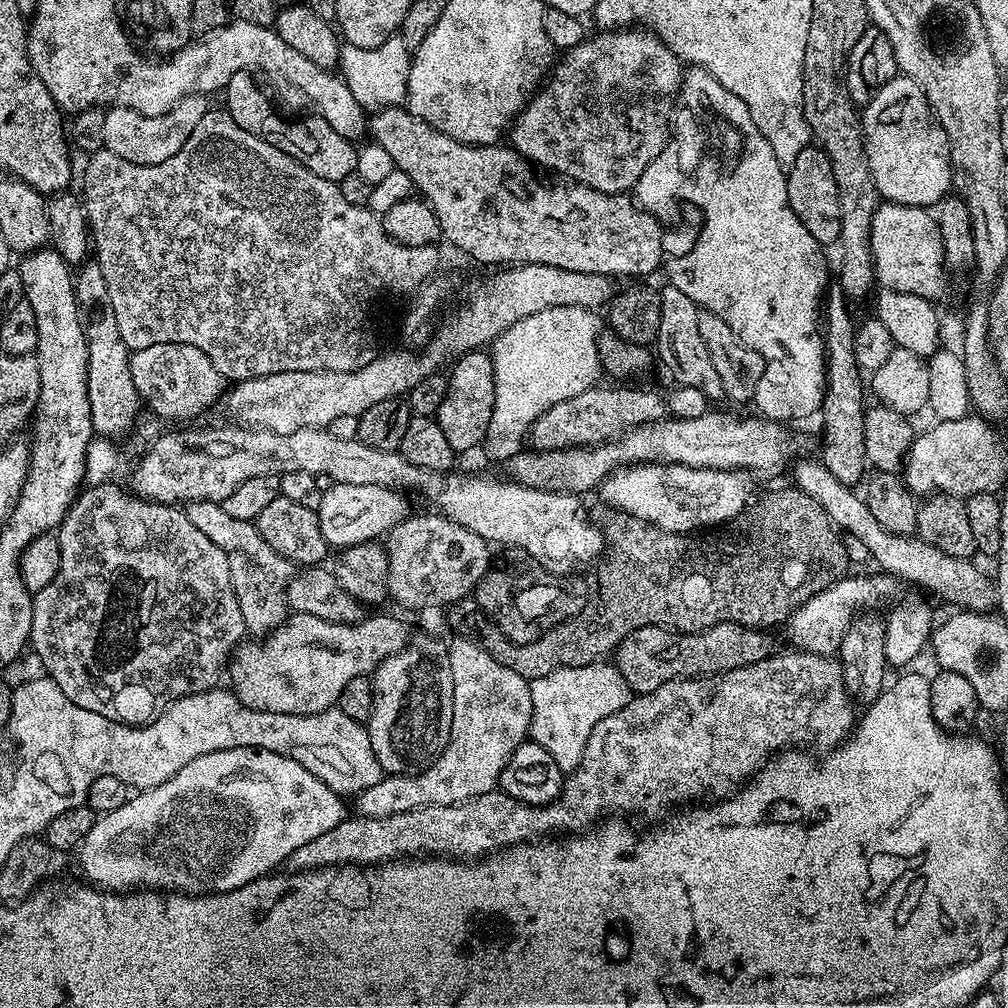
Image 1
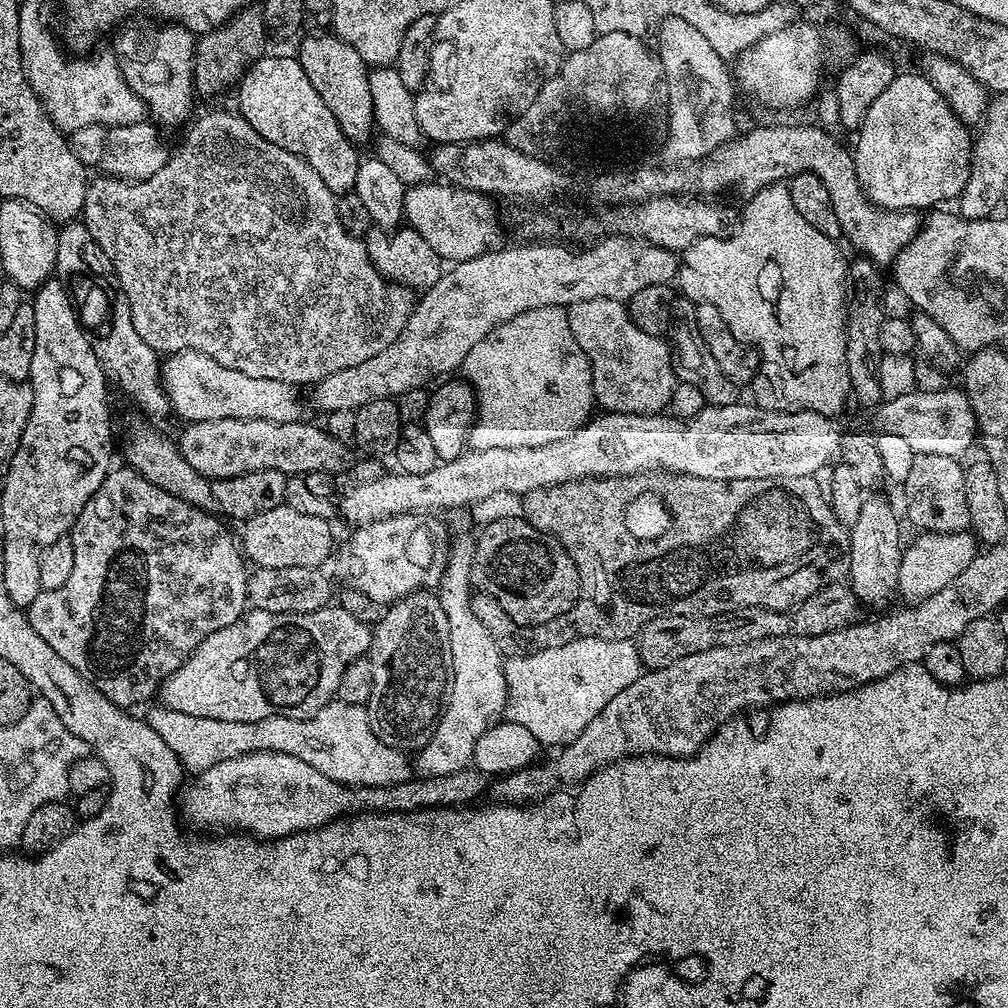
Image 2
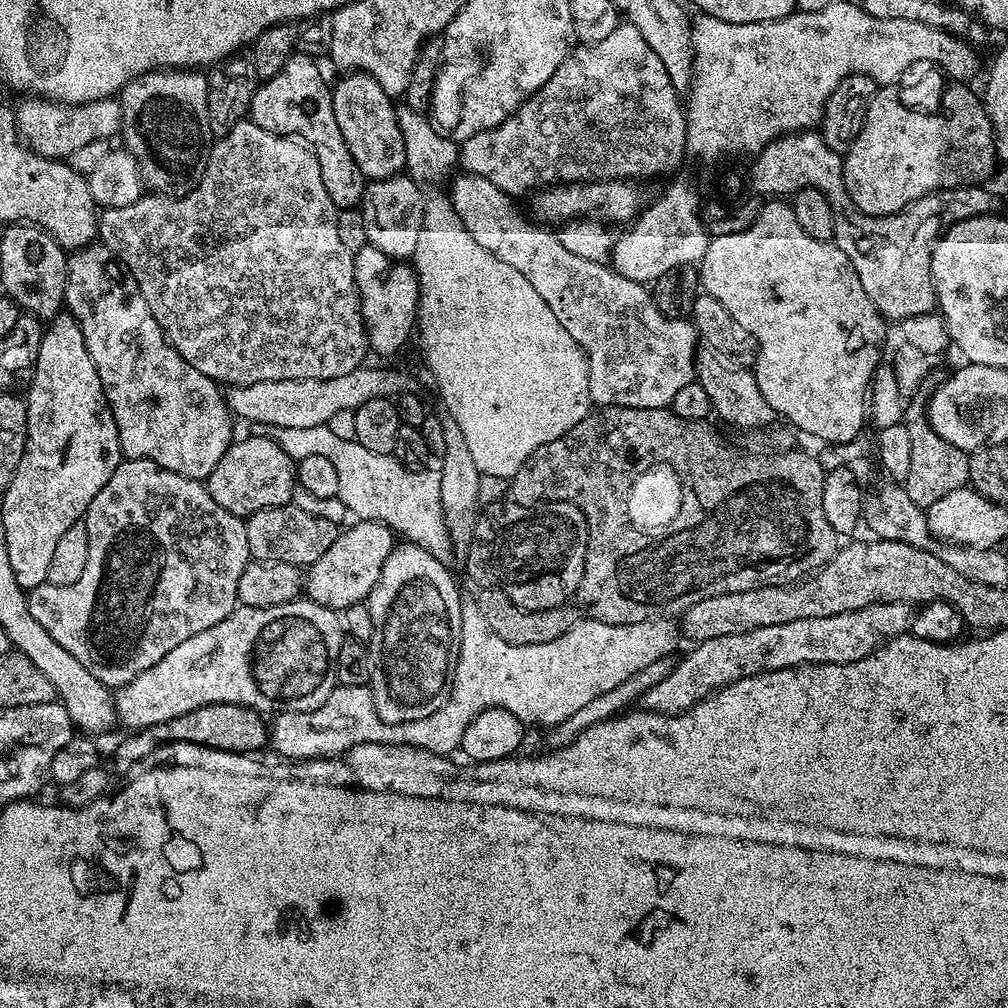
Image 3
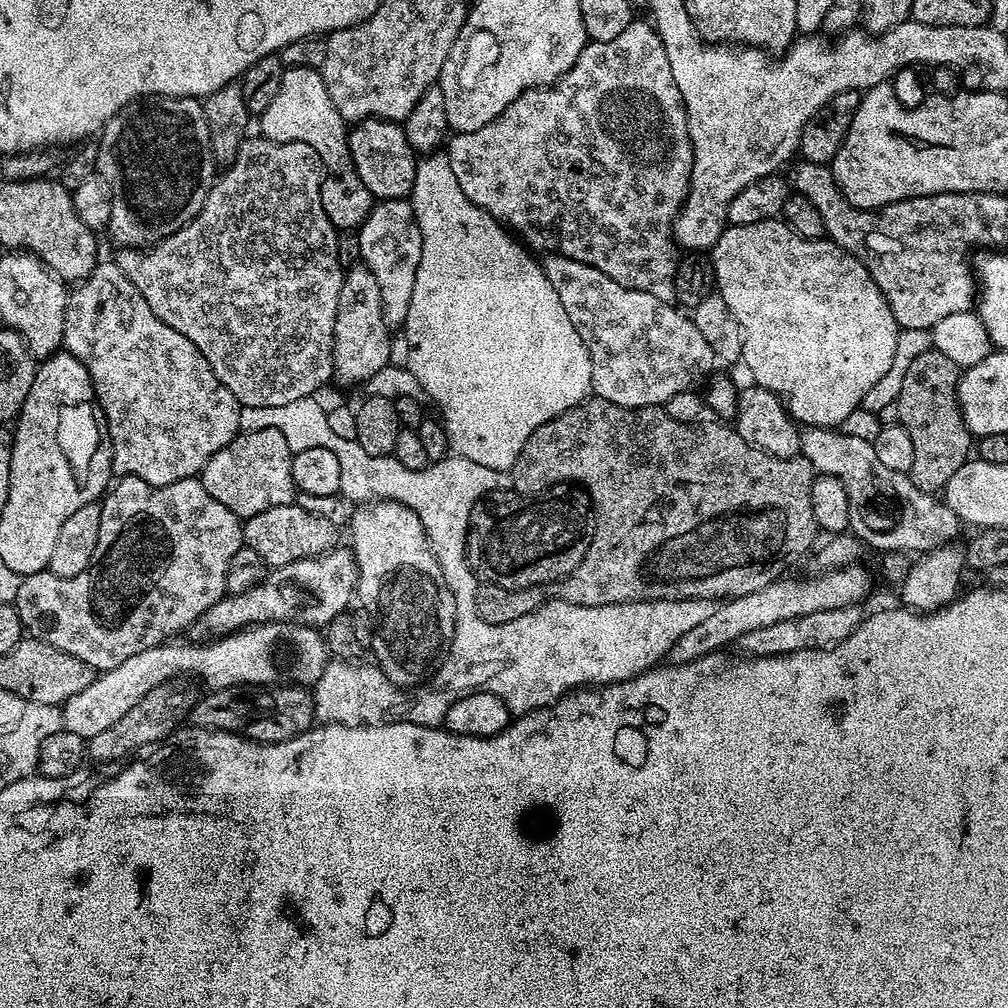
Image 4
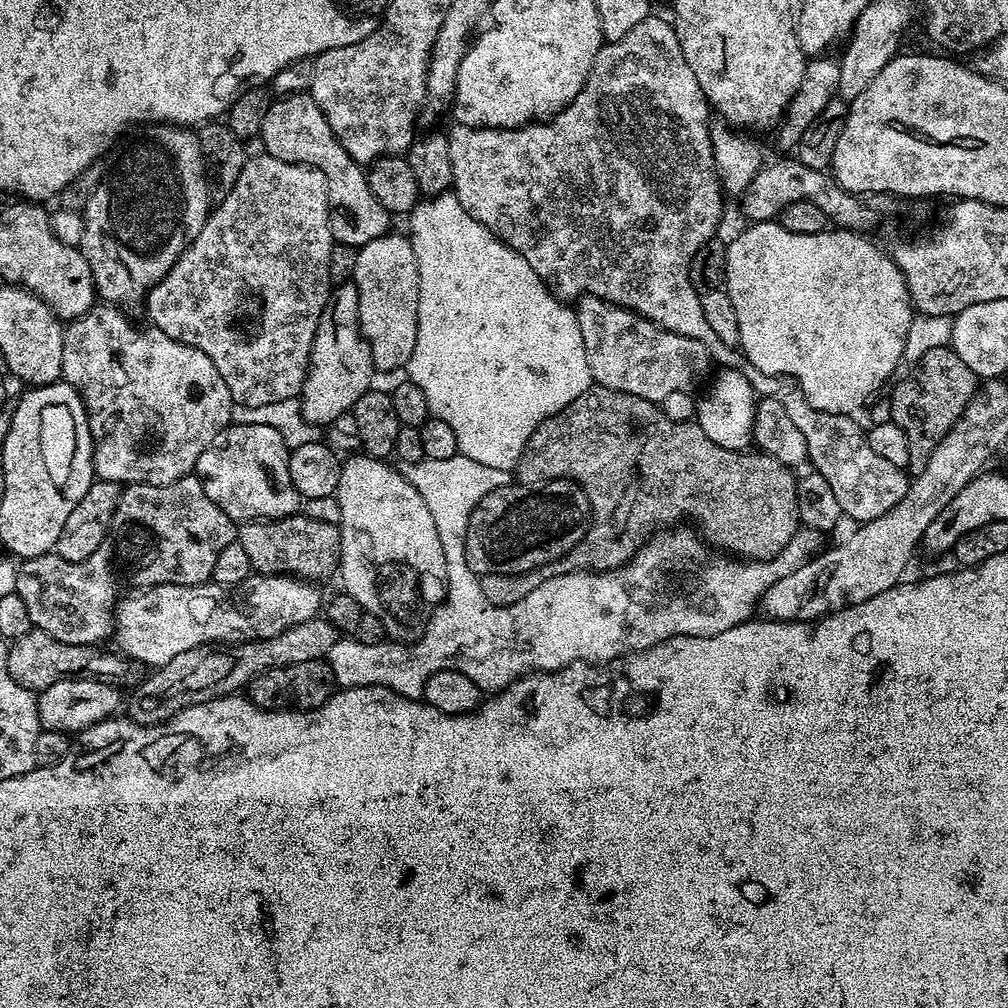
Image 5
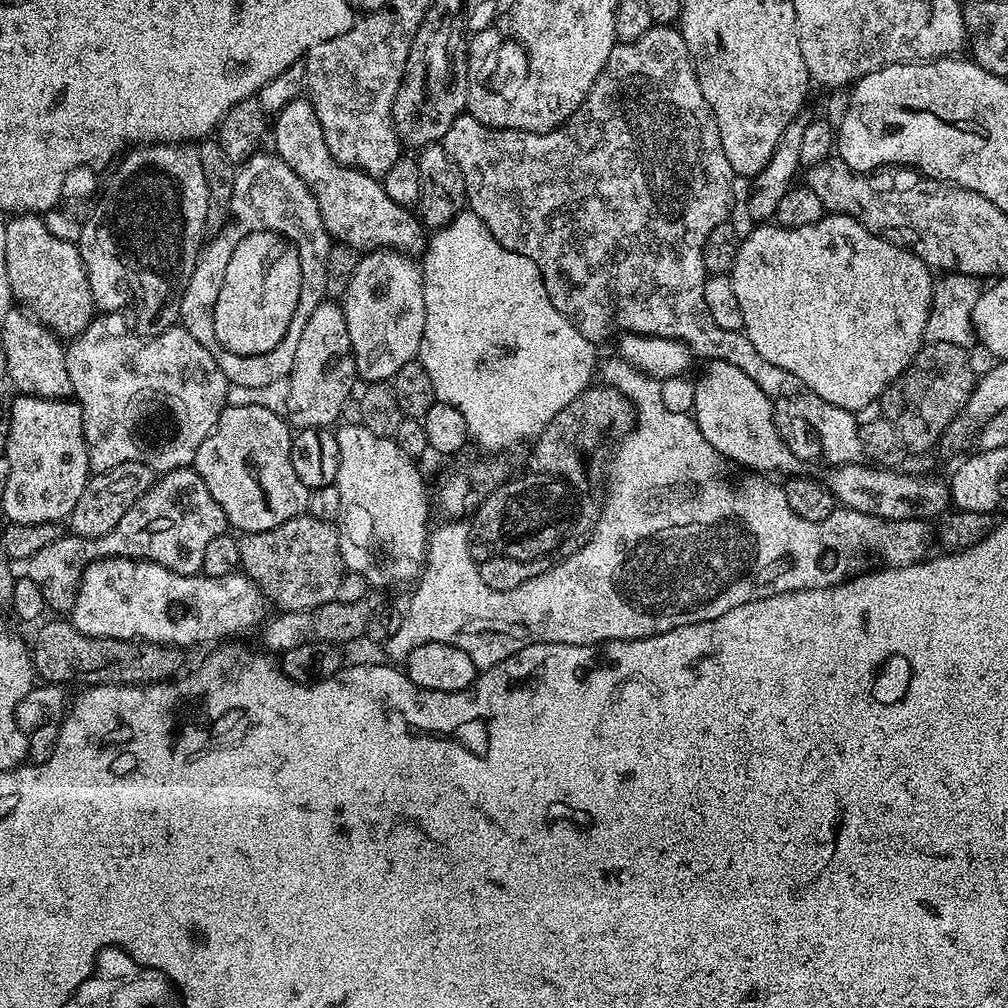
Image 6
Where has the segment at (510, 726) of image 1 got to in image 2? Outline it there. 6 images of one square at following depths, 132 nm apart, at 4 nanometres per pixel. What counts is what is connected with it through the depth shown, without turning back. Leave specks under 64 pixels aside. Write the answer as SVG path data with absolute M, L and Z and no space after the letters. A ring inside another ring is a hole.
M470 535L451 541L444 576L438 585L438 595L446 622L450 622L450 658L452 683L439 720L426 743L415 753L414 768L421 777L454 774L472 764L474 746L482 734L505 715L508 707L508 687L504 673L502 649L490 638L486 626L478 622L472 609L472 563L476 541Z

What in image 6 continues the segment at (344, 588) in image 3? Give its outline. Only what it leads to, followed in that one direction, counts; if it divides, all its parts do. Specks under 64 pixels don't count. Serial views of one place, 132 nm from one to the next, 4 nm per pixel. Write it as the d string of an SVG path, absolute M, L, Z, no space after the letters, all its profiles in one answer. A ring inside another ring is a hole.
M106 556L84 571L76 601L70 605L70 622L87 636L189 646L208 644L259 625L269 608L260 587L240 570L222 578L183 576L149 560Z

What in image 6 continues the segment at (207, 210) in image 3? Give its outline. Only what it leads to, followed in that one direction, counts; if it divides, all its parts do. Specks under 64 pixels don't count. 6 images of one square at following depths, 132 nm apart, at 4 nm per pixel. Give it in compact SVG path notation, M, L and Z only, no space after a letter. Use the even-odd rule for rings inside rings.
M257 154L251 156L249 160L243 161L241 168L244 169L238 174L235 173L234 176L232 198L248 198L248 196L254 198L254 194L256 194L256 198L258 196L262 196L262 198L278 196L278 200L288 198L294 202L294 208L300 214L300 222L302 222L300 226L306 228L306 232L310 236L308 240L312 244L314 258L304 260L302 265L302 298L298 298L298 311L294 314L294 322L290 322L288 336L282 338L282 342L278 342L278 346L274 350L270 350L266 354L246 356L243 359L238 354L230 354L230 350L223 348L214 338L214 302L218 302L218 290L222 290L226 262L230 262L230 254L234 250L234 246L238 246L238 242L247 240L253 228L260 228L260 224L268 224L268 220L272 220L272 216L268 216L268 212L248 212L248 216L240 216L240 212L230 212L230 219L227 221L229 224L225 226L224 232L218 233L212 241L209 239L201 247L200 255L196 257L196 265L192 267L192 273L182 285L182 291L178 297L178 320L180 316L179 323L190 334L190 338L202 342L202 346L206 346L206 350L210 350L214 362L218 362L218 366L224 369L229 385L260 387L279 384L292 372L294 354L298 350L296 340L302 338L306 318L310 318L310 314L314 314L314 310L326 296L324 283L326 282L326 254L330 247L330 237L322 222L314 194L305 186L302 178L298 178L294 174L294 170L290 170L290 166L286 166L286 162L282 162L279 156Z

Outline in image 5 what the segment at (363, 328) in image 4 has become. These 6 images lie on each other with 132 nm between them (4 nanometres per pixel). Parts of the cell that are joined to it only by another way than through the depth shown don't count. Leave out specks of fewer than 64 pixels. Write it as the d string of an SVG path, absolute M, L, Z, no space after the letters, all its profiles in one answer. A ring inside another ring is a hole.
M337 283L328 293L322 318L318 318L308 373L298 396L305 418L317 426L335 425L338 417L351 412L358 398L362 398L362 394L373 387L372 372L374 373L372 351L360 329L358 290L355 283Z

